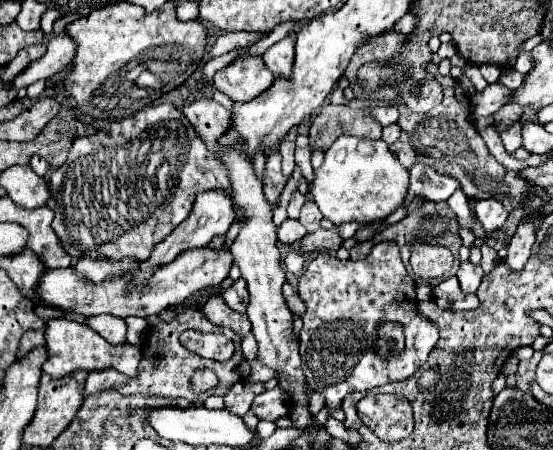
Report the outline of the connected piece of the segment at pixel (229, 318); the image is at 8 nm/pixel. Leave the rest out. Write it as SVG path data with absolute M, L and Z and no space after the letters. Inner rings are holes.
M210 297L204 305L202 305L202 313L204 317L218 327L228 327L232 329L236 335L240 335L240 339L244 339L246 335L250 335L250 325L248 325L248 315L246 313L238 313L234 309L230 309L222 297Z

